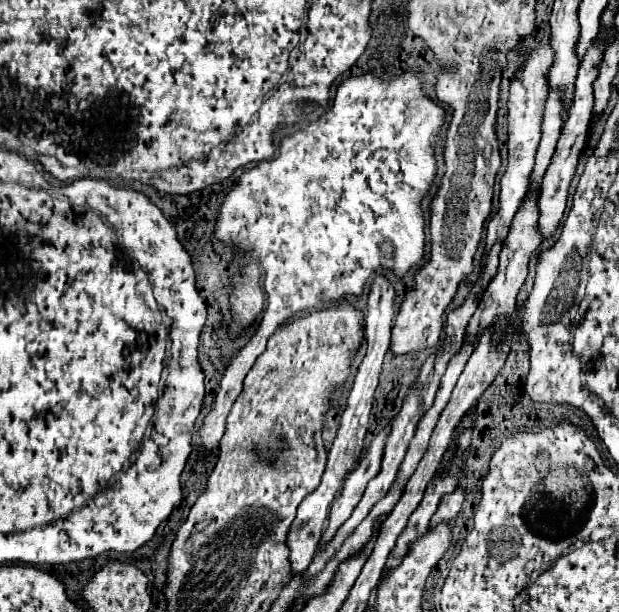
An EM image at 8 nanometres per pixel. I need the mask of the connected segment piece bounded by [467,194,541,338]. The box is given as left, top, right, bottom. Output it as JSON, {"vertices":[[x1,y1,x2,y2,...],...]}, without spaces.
{"vertices":[[535,194,535,196,523,200,517,216,513,218,509,236,505,238,505,248,501,250,499,272,489,282,489,288,485,290,485,296,481,298,481,304,479,304,477,312,471,316,467,336,477,338,477,332,481,332,481,328,489,328,489,324,493,324,493,320,497,316,509,316,509,312,515,312,515,298,517,298,517,292,527,278,529,256,535,248,539,248,539,244,541,244,541,236,537,236,537,194]]}

